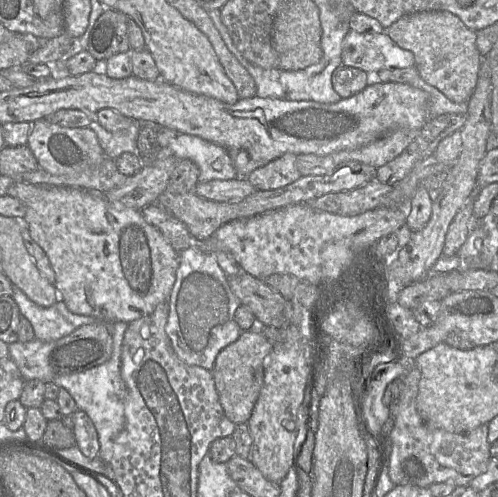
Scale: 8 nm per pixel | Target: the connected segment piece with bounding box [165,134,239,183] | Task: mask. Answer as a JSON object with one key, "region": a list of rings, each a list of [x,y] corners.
{"region":[[[178,134],[165,151],[178,160],[193,161],[199,169],[198,183],[239,178],[228,152],[223,147],[200,137]]]}

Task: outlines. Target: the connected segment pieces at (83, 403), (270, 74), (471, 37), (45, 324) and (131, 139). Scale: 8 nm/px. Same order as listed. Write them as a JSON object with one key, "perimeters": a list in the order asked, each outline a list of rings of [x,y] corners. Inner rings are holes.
{"perimeters":[[[[126,322],[109,324],[113,351],[106,363],[80,373],[59,376],[53,381],[59,388],[64,388],[71,394],[78,410],[86,412],[94,423],[100,443],[98,458],[106,464],[109,464],[113,456],[114,442],[125,426],[126,387],[121,377],[121,353],[128,325]]],[[[210,10],[207,13],[228,50],[253,77],[256,84],[256,96],[260,98],[285,98],[285,89],[279,81],[281,70],[278,68],[263,69],[250,63],[234,45],[227,28],[221,21],[220,10]]],[[[426,11],[404,16],[393,23],[387,35],[402,49],[411,51],[415,57],[414,67],[419,76],[456,103],[468,102],[478,78],[482,57],[476,46],[476,31],[467,28],[454,14],[447,11]]],[[[14,285],[12,297],[17,303],[21,315],[32,324],[35,339],[51,342],[69,335],[76,329],[59,313],[55,305],[50,307],[39,306]]],[[[94,117],[88,127],[95,132],[106,157],[114,160],[123,153],[136,153],[138,121],[134,121],[127,130],[115,134],[104,129]]]]}

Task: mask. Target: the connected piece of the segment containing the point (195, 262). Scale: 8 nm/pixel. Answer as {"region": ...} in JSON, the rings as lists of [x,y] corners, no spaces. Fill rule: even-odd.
{"region":[[[194,244],[178,255],[176,280],[168,300],[166,334],[183,362],[212,371],[218,354],[243,333],[234,318],[241,303],[231,291],[228,276],[221,270],[213,254]]]}

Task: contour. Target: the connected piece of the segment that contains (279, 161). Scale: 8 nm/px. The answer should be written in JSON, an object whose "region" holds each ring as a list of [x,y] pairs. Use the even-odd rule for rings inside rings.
{"region":[[[285,153],[251,172],[246,179],[259,191],[283,188],[301,177],[296,159],[296,154]]]}

